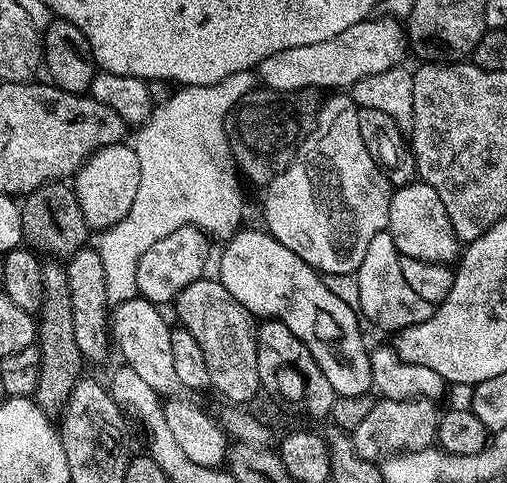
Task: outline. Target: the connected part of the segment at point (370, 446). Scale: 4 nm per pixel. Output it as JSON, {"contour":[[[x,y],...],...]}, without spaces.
{"contour":[[[380,398],[372,405],[372,411],[365,414],[361,423],[354,431],[350,432],[353,445],[357,449],[360,459],[370,459],[372,461],[382,460],[388,455],[396,454],[400,451],[420,451],[422,447],[430,447],[436,442],[435,434],[439,424],[440,408],[429,399],[384,399]]]}

